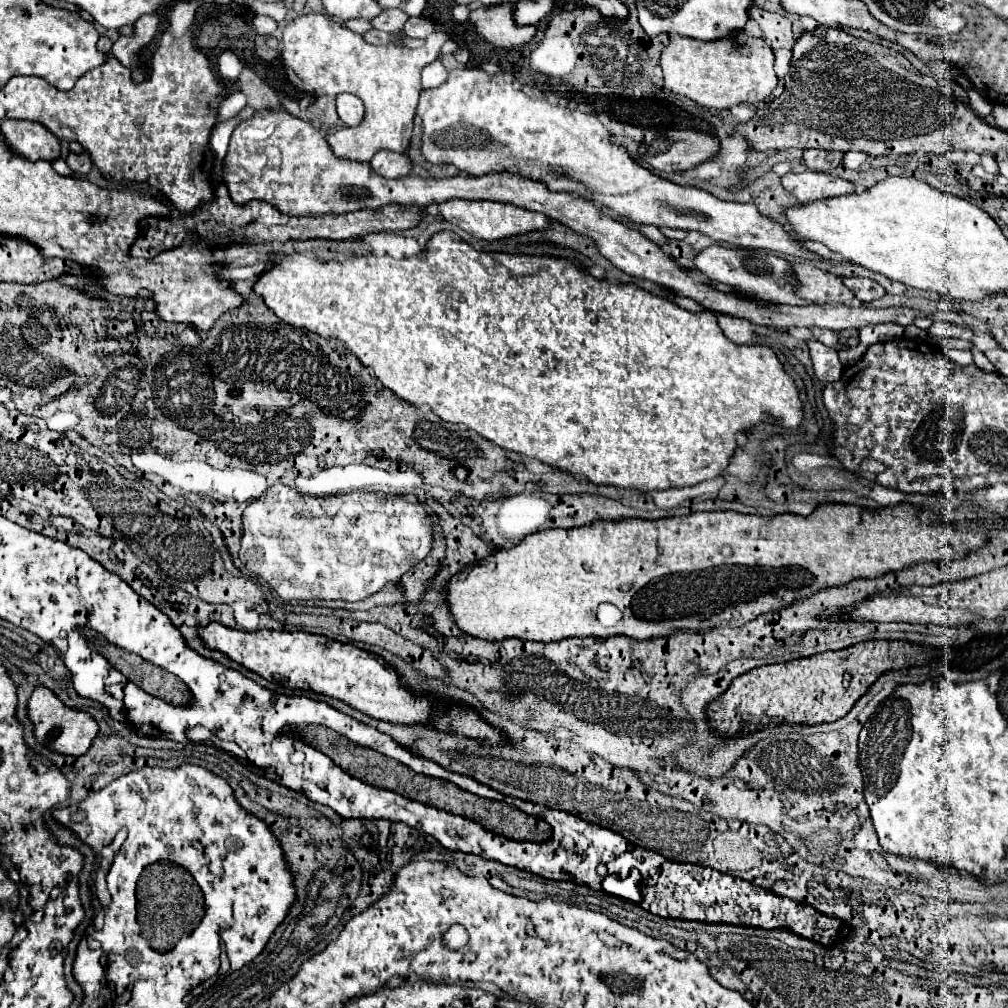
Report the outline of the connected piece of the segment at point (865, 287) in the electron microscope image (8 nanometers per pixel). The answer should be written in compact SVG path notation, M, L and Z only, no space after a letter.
M845 277L845 279L843 279L843 285L845 285L847 289L851 289L853 295L855 295L859 301L863 301L863 303L875 301L875 299L879 299L879 297L885 295L885 289L883 289L877 281L865 279L865 277Z

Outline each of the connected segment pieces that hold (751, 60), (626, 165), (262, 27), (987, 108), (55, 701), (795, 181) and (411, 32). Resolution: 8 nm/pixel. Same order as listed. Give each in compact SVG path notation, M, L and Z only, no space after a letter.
M673 35L661 51L659 65L663 69L665 87L677 95L685 95L703 107L727 109L735 103L759 103L769 99L777 87L773 71L773 49L751 35L727 35L715 41L699 41L693 37Z
M459 67L449 71L443 85L435 89L423 89L417 105L417 115L423 119L421 135L421 155L435 165L455 165L463 175L481 177L489 173L511 173L533 181L543 181L551 191L567 191L589 199L595 207L607 207L635 223L647 223L655 227L673 227L685 231L701 231L715 241L727 241L737 247L771 249L795 257L819 259L817 255L805 251L795 237L791 237L777 221L763 217L751 203L729 203L717 199L709 191L699 187L685 187L671 183L653 171L641 167L623 145L617 145L611 133L599 123L591 113L571 111L565 105L549 103L541 97L529 97L521 89L515 89L503 79L503 73L489 75L479 67Z
M257 15L253 23L255 23L257 33L261 33L261 35L273 35L273 31L277 29L277 23L271 17L265 17L265 15Z
M975 89L969 91L969 103L977 111L977 115L981 115L981 117L989 117L991 115L993 103L989 99L983 99L983 95L979 95Z
M43 685L35 687L35 691L33 691L31 699L29 699L27 711L29 711L29 719L35 725L37 741L47 745L47 747L51 747L53 751L59 751L59 753L65 753L65 755L83 755L83 753L87 753L91 743L93 743L93 739L99 733L99 725L89 713L77 711L77 709L69 709L67 705L63 705L59 701L59 697L51 689L47 689Z
M817 171L787 173L781 179L783 179L783 187L791 195L795 195L801 203L853 193L853 185L849 181L835 177L831 173L817 173Z
M409 17L403 31L405 31L407 37L427 39L435 31L435 25L429 19L423 19L423 17Z

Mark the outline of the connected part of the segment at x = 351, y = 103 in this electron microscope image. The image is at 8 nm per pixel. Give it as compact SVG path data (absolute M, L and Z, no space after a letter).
M351 93L337 95L335 107L337 107L339 119L345 125L355 127L355 125L359 125L363 121L363 101L357 95L351 95Z

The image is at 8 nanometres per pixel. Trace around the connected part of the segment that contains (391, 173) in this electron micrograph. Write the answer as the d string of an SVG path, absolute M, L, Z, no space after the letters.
M379 151L373 159L371 159L371 167L375 173L383 175L383 177L405 177L411 171L411 159L409 155L403 153L393 153L393 151Z

